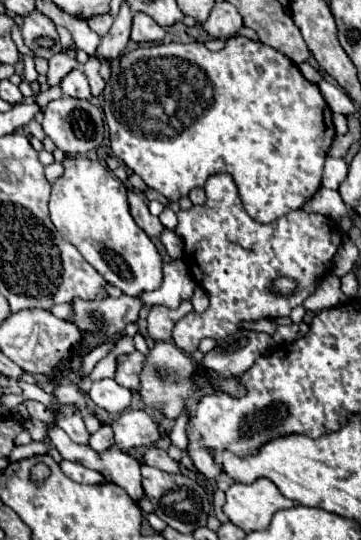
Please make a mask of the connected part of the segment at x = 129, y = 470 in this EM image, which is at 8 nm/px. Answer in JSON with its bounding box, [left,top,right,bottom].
[49,427,147,503]

